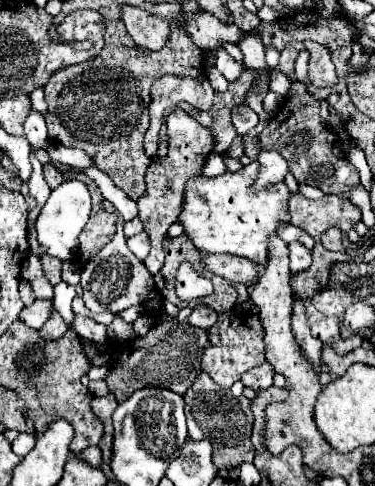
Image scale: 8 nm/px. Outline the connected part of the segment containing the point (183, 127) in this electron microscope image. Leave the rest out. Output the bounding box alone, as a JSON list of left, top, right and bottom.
[137,109,215,275]

